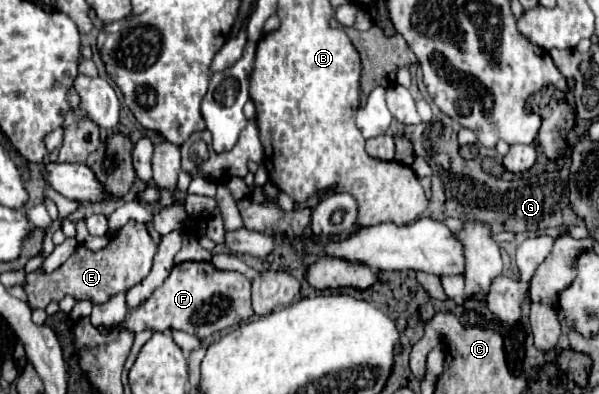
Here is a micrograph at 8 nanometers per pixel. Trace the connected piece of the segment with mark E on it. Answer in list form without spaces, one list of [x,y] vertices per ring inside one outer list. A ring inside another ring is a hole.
[[[128,221],[108,243],[106,249],[92,253],[84,245],[78,245],[74,253],[52,273],[36,269],[26,275],[24,291],[32,309],[44,309],[50,301],[60,301],[66,295],[80,299],[92,299],[94,303],[106,303],[112,295],[126,291],[140,283],[152,269],[152,259],[158,251],[156,241],[150,237],[144,223]]]

